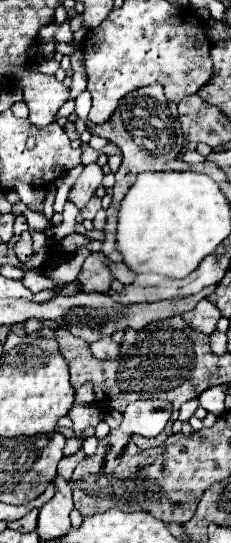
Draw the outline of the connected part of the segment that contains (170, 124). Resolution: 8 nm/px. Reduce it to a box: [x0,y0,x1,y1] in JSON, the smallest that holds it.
[87,84,183,260]

